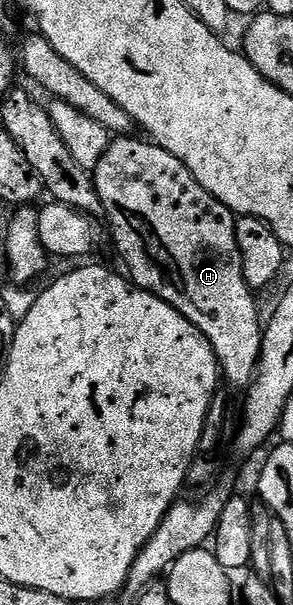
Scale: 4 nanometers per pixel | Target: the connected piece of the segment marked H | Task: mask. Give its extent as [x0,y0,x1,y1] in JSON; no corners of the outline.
[93,139,264,389]

